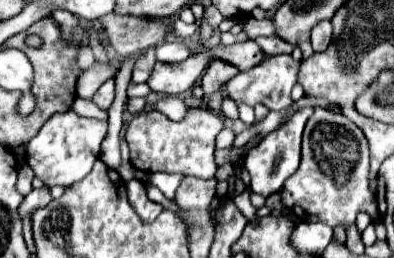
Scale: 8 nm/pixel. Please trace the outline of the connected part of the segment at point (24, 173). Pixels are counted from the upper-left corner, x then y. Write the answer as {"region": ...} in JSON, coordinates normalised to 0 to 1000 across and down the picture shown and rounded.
{"region":[[[66,632],[51,640],[51,647],[46,647],[46,709],[41,709],[41,725],[46,725],[46,740],[51,740],[56,756],[71,756],[71,748],[76,748],[76,733],[81,733],[81,694],[86,694],[81,655],[71,655]]]}

